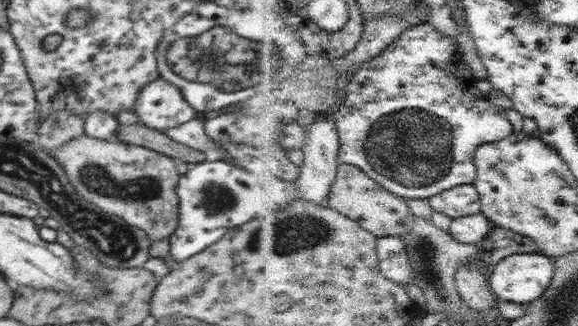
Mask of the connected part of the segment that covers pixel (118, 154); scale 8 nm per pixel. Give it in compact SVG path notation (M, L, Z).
M86 134L47 153L65 169L69 182L85 202L142 229L153 242L170 237L175 231L179 217L176 187L180 179L175 159L140 146L103 141Z

